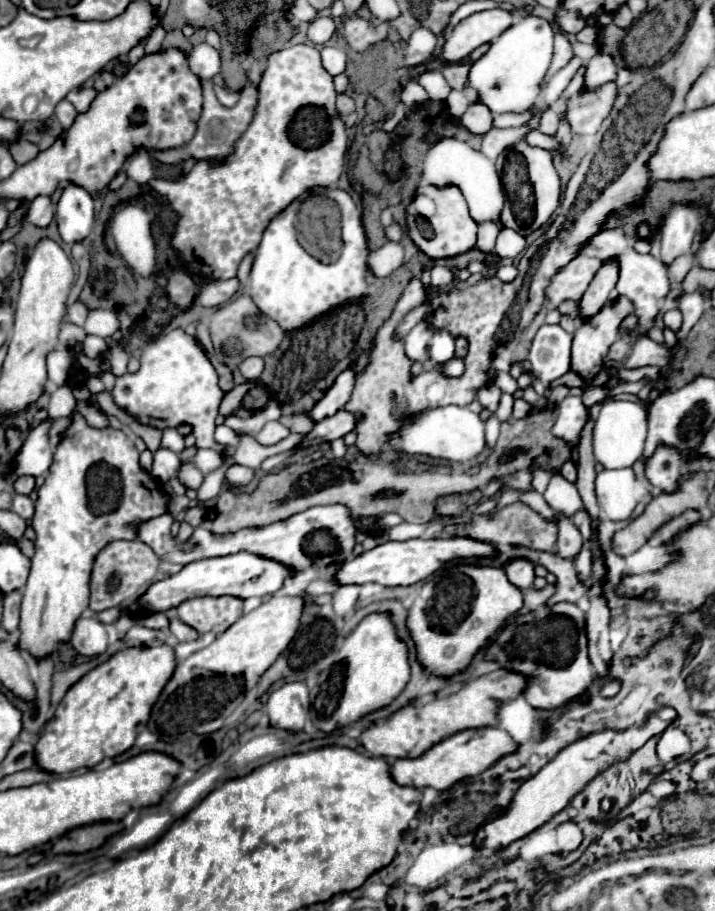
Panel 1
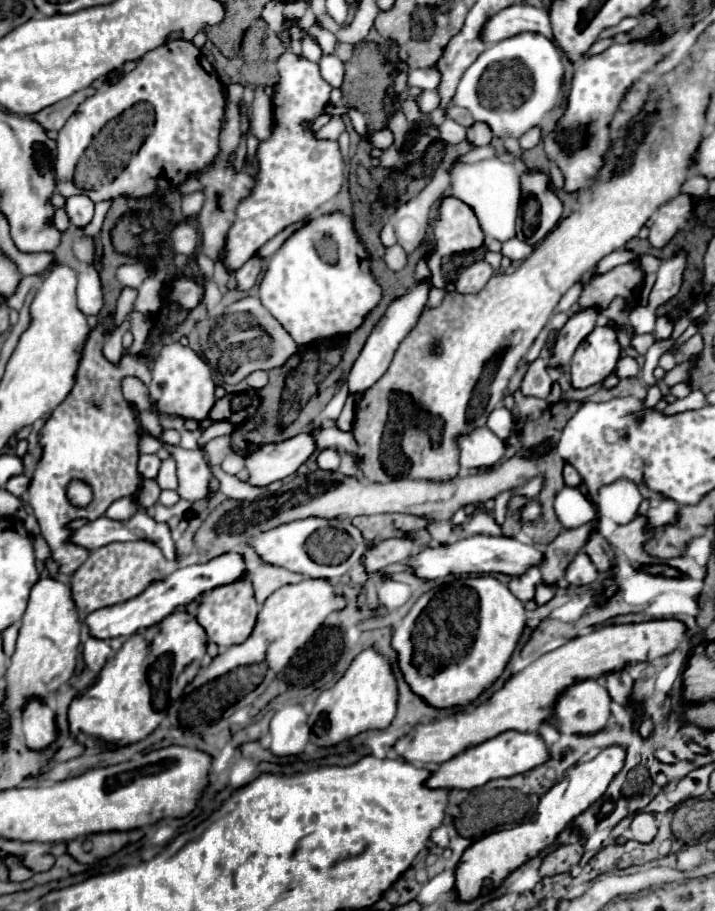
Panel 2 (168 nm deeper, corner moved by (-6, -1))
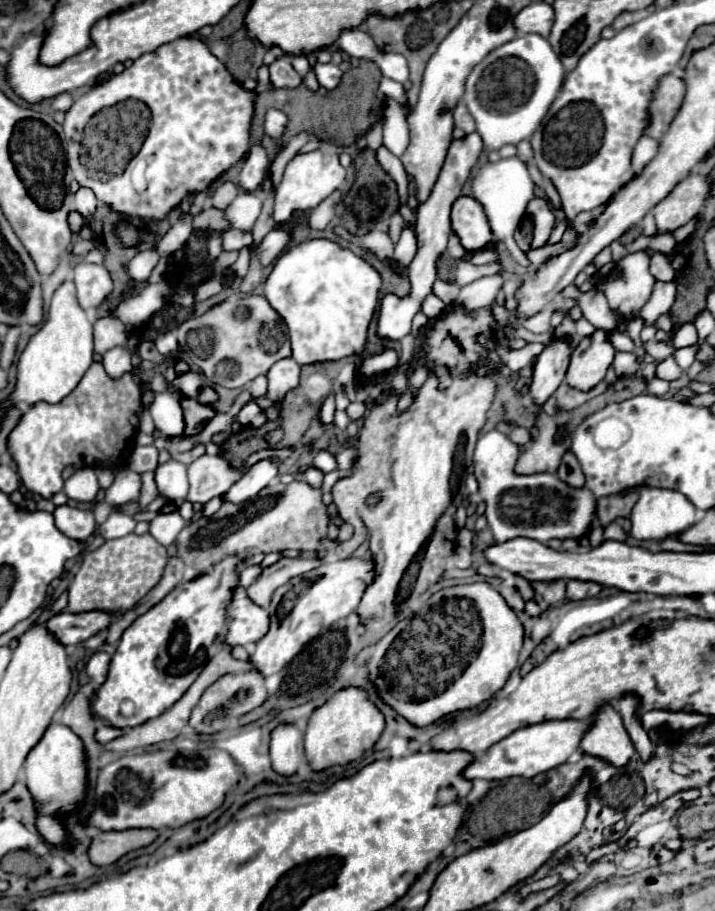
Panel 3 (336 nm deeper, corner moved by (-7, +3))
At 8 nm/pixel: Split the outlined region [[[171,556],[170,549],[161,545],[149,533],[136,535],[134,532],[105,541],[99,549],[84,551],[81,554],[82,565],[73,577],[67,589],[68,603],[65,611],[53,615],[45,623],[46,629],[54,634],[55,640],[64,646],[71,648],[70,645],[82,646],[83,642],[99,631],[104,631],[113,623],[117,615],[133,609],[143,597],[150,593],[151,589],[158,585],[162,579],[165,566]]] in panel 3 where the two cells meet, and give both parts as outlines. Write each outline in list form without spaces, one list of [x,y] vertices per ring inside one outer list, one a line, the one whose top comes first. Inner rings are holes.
[[[134,532],[129,533],[125,537],[105,541],[99,549],[84,551],[81,554],[82,565],[67,589],[69,601],[65,611],[68,613],[105,611],[117,616],[133,609],[143,597],[147,596],[147,593],[150,593],[155,585],[158,585],[170,556],[170,549],[161,545],[147,532],[140,535],[136,535]]]
[[[63,611],[53,615],[45,623],[46,629],[54,634],[55,640],[64,646],[82,646],[83,642],[99,631],[104,631],[115,620],[116,615],[105,611],[68,613]]]

